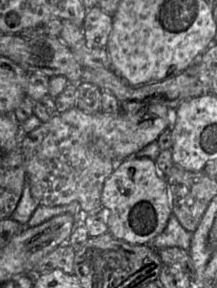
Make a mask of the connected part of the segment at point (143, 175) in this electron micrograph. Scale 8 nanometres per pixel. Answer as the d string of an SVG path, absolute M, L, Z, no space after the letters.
M148 157L117 162L106 179L101 195L108 231L117 239L131 244L150 244L167 226L172 209L167 179Z

